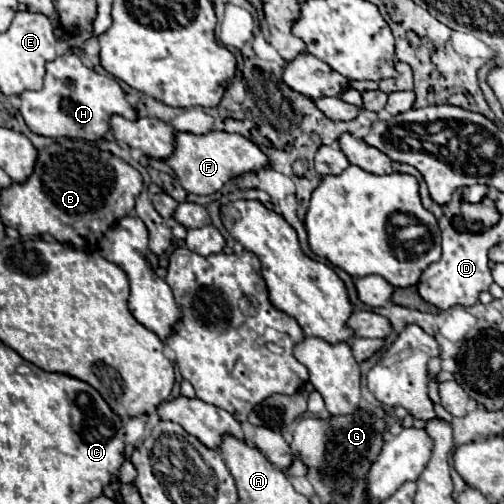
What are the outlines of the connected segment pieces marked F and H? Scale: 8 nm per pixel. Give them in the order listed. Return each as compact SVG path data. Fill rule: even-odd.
M210 131L206 135L194 135L194 133L174 133L174 151L168 159L164 159L176 173L176 179L180 185L196 195L212 195L222 185L238 177L242 173L256 173L268 165L266 155L246 137L236 135L236 133L226 133L226 131Z
M68 53L46 65L44 85L40 91L24 91L20 95L20 113L30 127L30 131L44 137L70 137L96 141L108 129L112 115L122 115L126 119L136 119L134 107L126 101L126 95L118 81L110 75L98 75L94 69L86 67L78 55Z

